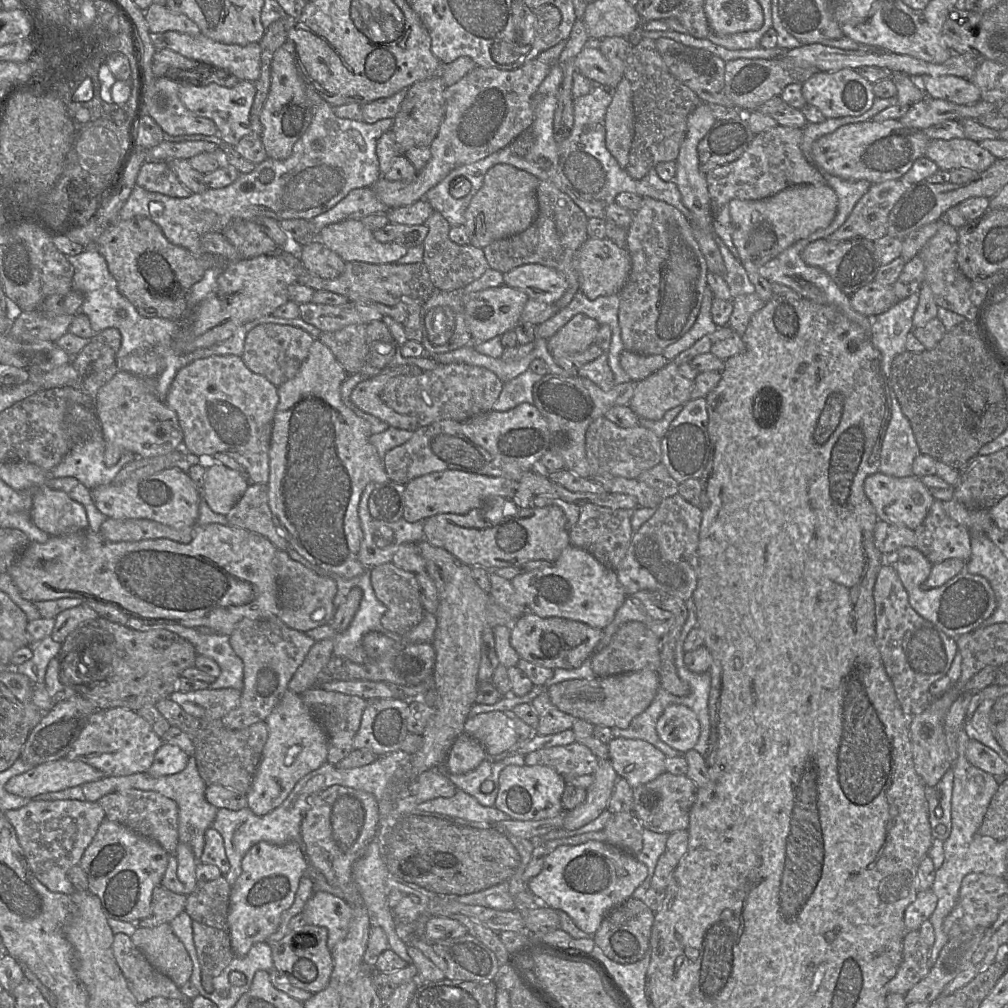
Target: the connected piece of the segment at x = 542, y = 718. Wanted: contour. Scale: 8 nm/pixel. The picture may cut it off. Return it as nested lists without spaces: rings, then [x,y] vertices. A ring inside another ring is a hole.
[[[547,689],[535,690],[532,706],[536,710],[539,722],[536,733],[550,735],[572,729],[576,718],[559,710],[551,701]]]

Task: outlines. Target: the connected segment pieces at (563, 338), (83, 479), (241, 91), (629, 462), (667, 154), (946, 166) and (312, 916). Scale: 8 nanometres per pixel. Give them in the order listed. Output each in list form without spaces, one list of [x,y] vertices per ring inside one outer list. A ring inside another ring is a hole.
[[[585,314],[575,315],[567,324],[547,340],[553,357],[578,353],[595,343],[600,324]]]
[[[101,427],[83,444],[78,444],[55,466],[47,479],[47,485],[55,490],[69,493],[79,483],[92,490],[100,485],[111,484],[118,472],[127,463],[138,458],[132,452],[124,453],[119,461],[112,467],[107,467],[104,463],[105,442]]]
[[[241,80],[233,87],[224,87],[215,83],[199,85],[181,82],[179,98],[183,105],[200,117],[211,119],[218,129],[222,141],[234,147],[246,135],[252,133],[250,111],[256,95],[255,82]]]
[[[602,416],[589,425],[585,438],[587,460],[595,475],[610,474],[637,479],[641,473],[662,461],[662,438],[641,425],[621,428]]]
[[[653,39],[632,46],[626,59],[624,78],[632,84],[634,137],[626,167],[628,175],[640,180],[661,162],[676,161],[687,132],[689,114],[703,101],[669,71]]]
[[[967,138],[930,140],[924,157],[936,163],[939,170],[969,169],[977,173],[984,172],[996,161],[989,151]]]
[[[315,891],[302,912],[307,923],[328,930],[327,945],[331,952],[346,937],[353,916],[353,909],[345,899],[325,891]]]

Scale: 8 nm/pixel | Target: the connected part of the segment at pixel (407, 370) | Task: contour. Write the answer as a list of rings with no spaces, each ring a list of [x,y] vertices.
[[[403,365],[383,370],[380,375],[357,384],[350,395],[351,401],[363,412],[386,422],[389,427],[414,432],[420,427],[417,419],[409,415],[399,414],[384,404],[381,400],[381,391],[393,377],[398,375],[419,376],[422,373],[423,370],[415,365]]]

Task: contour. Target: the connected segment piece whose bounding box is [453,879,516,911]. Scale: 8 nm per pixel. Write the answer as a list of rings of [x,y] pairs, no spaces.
[[[509,879],[478,892],[453,897],[458,902],[468,905],[479,905],[502,911],[516,909],[515,901],[509,893]]]

